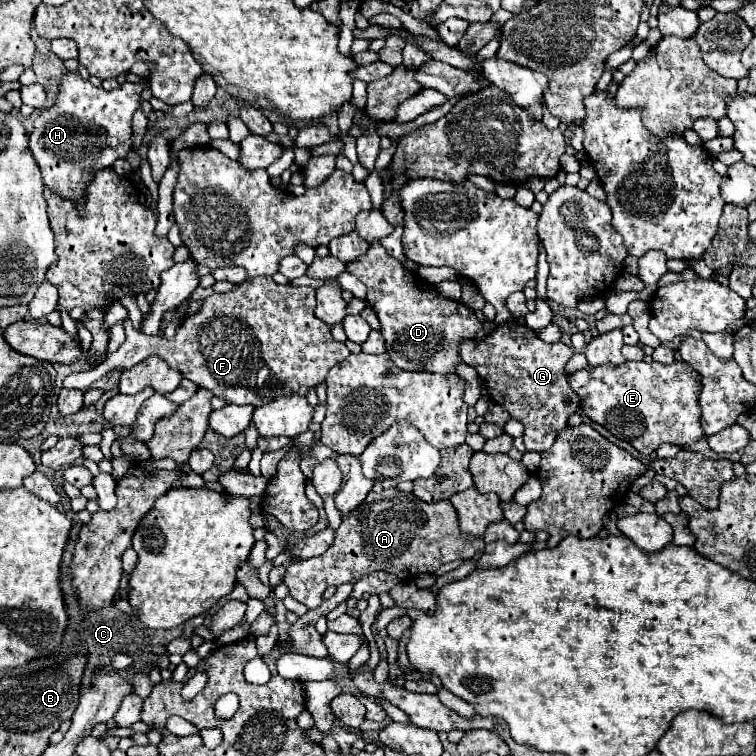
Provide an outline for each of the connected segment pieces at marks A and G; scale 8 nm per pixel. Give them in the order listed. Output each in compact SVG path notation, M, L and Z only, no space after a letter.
M379 484L367 494L365 502L343 516L335 542L323 555L291 564L285 574L285 584L291 598L307 608L321 606L323 592L329 586L355 584L363 574L377 570L395 574L399 580L413 580L419 574L433 574L441 564L457 558L469 560L483 552L483 538L463 534L457 524L457 512L449 500L427 504L415 494L399 488L381 488Z
M507 322L497 326L479 344L467 340L461 346L465 364L473 366L491 402L503 406L511 418L525 426L523 442L527 450L543 452L553 446L557 434L569 426L569 416L579 410L579 396L571 390L565 364L573 356L573 348L563 342L543 342L529 326Z

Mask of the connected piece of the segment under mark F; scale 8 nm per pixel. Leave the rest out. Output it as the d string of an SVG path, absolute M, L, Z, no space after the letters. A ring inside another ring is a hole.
M271 276L251 278L251 280L245 280L243 284L237 284L231 292L214 293L212 296L206 298L202 308L196 314L193 314L193 316L189 316L189 318L177 328L177 334L175 334L173 340L165 340L165 338L160 338L159 336L145 335L136 331L128 318L125 319L124 329L126 340L121 346L119 346L117 352L113 352L113 354L107 356L105 366L107 366L107 372L113 370L113 368L125 368L125 370L127 370L127 368L139 364L141 360L145 360L147 356L155 354L155 356L163 358L171 368L179 370L185 378L189 378L191 382L195 382L197 386L207 388L209 392L213 392L213 394L215 394L217 398L221 398L225 404L251 404L251 406L261 406L261 404L265 404L265 402L269 402L269 400L275 400L275 398L279 398L279 396L287 396L287 394L305 394L305 396L307 396L317 384L321 384L321 382L325 380L327 372L329 372L335 364L343 362L343 360L349 356L347 346L345 346L343 342L333 340L333 336L331 336L331 332L329 332L329 326L327 326L325 322L319 322L319 318L315 318L315 304L317 304L317 302L315 302L315 290L313 290L313 288L295 288L295 286L291 286L291 284L281 286L281 284L277 284ZM269 378L273 378L273 382L271 382L271 388L269 388L267 396L263 396L263 394L261 394L261 388L263 388L263 384L265 384Z

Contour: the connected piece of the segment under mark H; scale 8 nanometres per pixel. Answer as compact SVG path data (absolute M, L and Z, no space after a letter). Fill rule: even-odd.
M67 72L61 80L55 106L39 112L29 134L29 150L41 168L45 186L55 194L79 200L85 184L91 180L91 172L109 168L117 158L125 158L133 148L131 116L139 108L145 88L145 82L123 82L115 90L105 92L83 80L79 72ZM103 122L107 128L103 128Z

